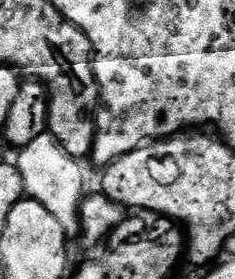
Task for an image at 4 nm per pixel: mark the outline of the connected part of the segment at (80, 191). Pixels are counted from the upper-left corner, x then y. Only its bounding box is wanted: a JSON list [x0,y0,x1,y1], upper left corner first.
[16,133,86,240]

